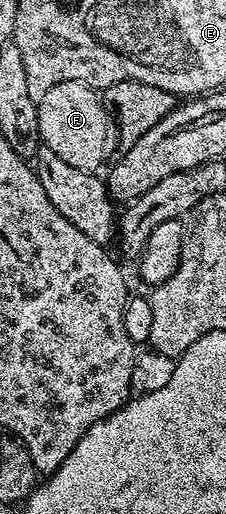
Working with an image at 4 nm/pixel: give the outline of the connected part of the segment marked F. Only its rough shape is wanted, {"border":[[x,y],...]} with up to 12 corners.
{"border":[[59,82],[37,105],[40,143],[98,171],[111,117],[94,89]]}

